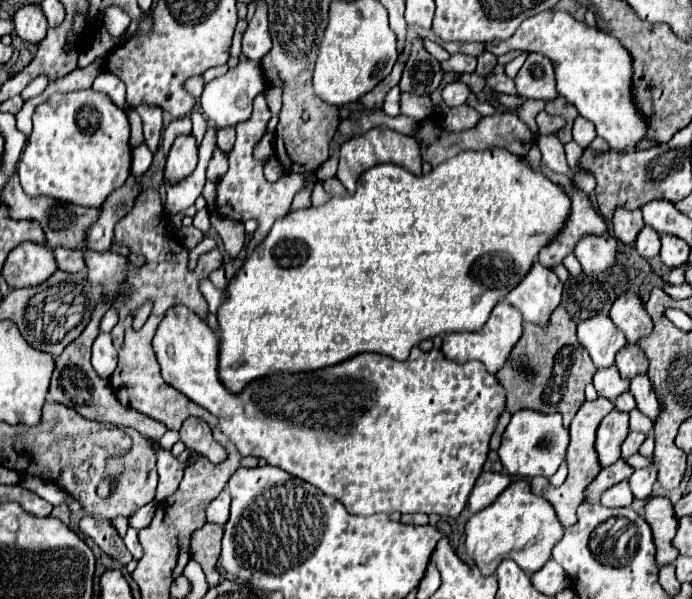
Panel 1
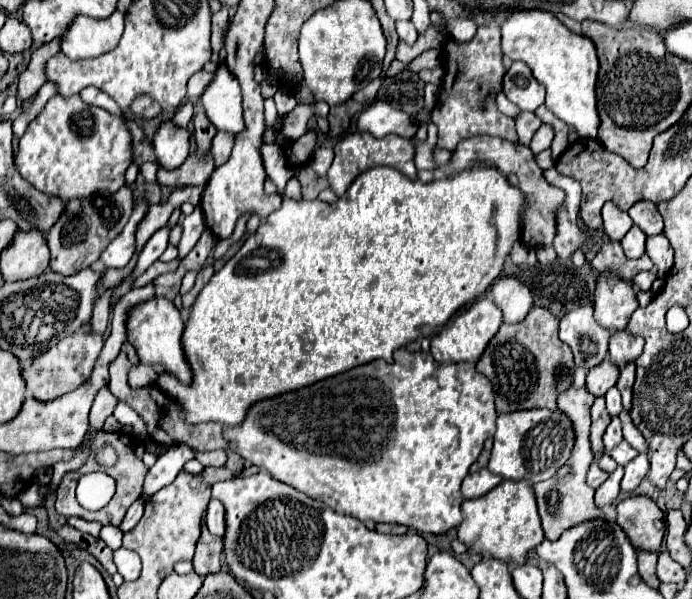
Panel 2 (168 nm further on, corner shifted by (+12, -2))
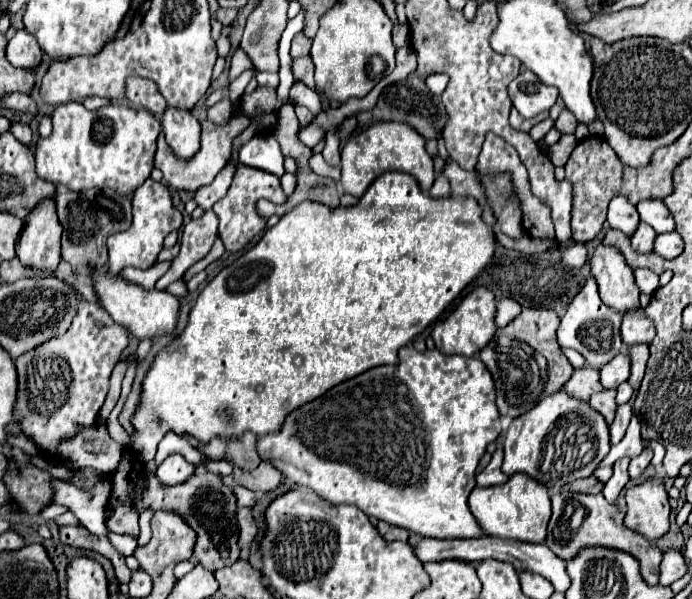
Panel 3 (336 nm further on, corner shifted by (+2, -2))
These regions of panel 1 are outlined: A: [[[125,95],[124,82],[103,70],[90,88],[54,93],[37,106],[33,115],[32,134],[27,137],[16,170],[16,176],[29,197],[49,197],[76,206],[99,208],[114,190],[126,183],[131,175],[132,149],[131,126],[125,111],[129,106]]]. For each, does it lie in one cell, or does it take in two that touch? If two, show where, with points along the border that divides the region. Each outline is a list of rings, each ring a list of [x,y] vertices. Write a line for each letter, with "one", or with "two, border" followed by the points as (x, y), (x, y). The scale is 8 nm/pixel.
A: two, border (91, 86), (94, 90), (105, 93), (124, 110)

